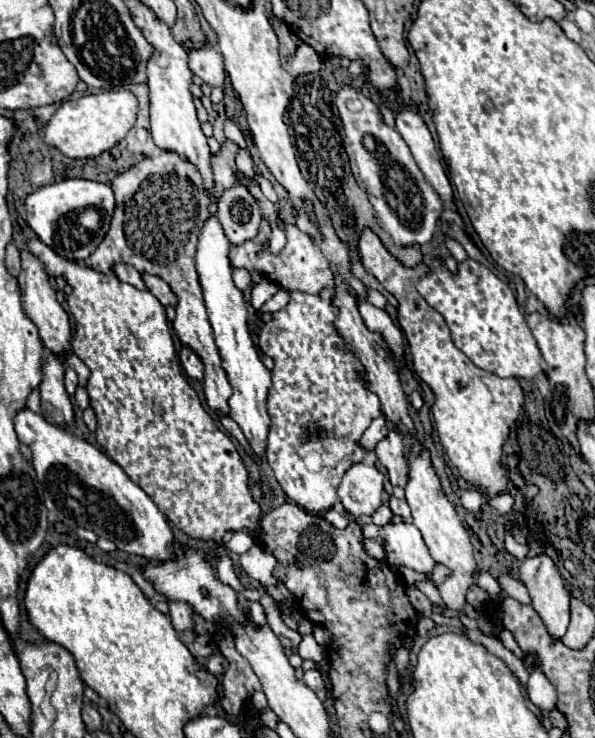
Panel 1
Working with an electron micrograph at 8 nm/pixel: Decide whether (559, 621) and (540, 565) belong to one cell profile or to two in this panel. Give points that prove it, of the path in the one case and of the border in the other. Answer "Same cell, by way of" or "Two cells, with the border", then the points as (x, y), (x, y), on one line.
Same cell, by way of (544, 594)

